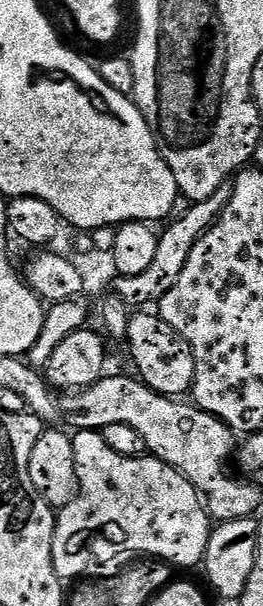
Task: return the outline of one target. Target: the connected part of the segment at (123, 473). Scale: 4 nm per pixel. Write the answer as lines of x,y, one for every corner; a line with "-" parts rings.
78,431
73,441
78,485
72,502
57,512
52,541
52,561
59,579
81,580
93,567
114,563
121,555
157,559
174,569
199,566
205,560
212,530
210,512
203,496
179,471
149,453
120,457
104,445
101,431

